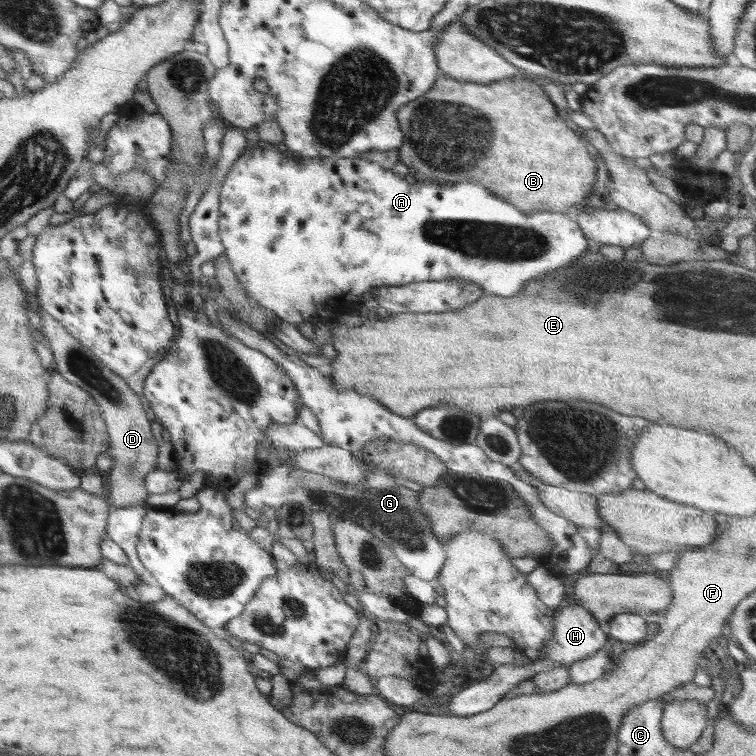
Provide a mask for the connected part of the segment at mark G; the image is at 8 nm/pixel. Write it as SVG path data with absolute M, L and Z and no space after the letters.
M364 464L364 466L366 477L364 477L362 484L360 484L360 481L358 483L342 483L342 481L324 475L294 468L294 470L288 472L288 478L284 480L284 492L280 492L280 468L274 468L270 472L262 472L258 478L259 485L245 493L244 505L263 512L264 506L271 506L276 510L280 509L284 503L298 502L306 507L310 506L314 511L327 511L332 526L342 520L355 522L355 524L362 526L369 534L371 533L378 541L386 544L388 548L392 548L396 558L412 575L422 580L437 579L447 555L445 554L443 544L439 542L439 539L432 531L428 515L422 511L422 507L418 503L420 493L398 483L396 481L397 476L390 472L386 472L372 464Z

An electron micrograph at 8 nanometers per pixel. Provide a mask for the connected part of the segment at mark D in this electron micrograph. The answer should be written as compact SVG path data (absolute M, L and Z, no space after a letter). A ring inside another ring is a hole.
M42 308L38 312L43 330L41 338L49 342L53 354L55 362L53 370L58 371L68 382L76 384L92 395L101 409L107 434L110 437L110 448L107 453L113 459L112 467L105 472L107 475L104 475L105 480L109 482L110 492L103 494L107 496L113 508L146 505L149 494L144 486L144 479L146 474L157 468L157 455L160 454L161 445L158 429L148 421L139 396L130 389L124 378L120 378L118 374L114 374L104 366L102 361L70 336L70 332L48 312Z

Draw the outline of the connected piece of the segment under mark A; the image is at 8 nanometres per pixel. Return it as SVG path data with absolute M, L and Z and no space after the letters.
M251 145L234 162L226 174L219 192L218 222L220 238L224 245L224 254L228 257L234 275L246 289L246 294L254 299L262 308L272 310L283 321L298 326L300 323L310 322L318 325L329 324L339 320L342 314L350 308L350 304L358 299L370 296L377 287L384 285L402 286L414 282L450 280L458 278L460 288L464 282L474 282L484 289L485 293L498 296L514 296L522 292L528 282L538 282L552 272L564 270L572 266L582 254L588 250L588 239L580 230L576 221L572 221L566 213L556 211L540 211L525 213L512 204L504 202L498 196L492 196L484 186L476 182L458 182L458 184L442 184L438 190L436 182L412 182L408 178L400 178L390 169L385 169L374 161L354 158L306 158L292 157L274 148L261 148Z

